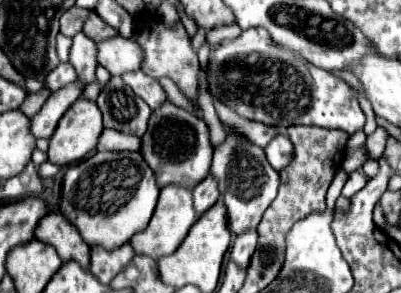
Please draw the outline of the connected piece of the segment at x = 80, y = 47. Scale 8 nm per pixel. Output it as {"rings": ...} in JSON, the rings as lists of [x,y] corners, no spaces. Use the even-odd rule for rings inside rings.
{"rings":[[[78,33],[74,37],[74,45],[70,51],[70,63],[78,71],[78,79],[82,83],[92,83],[94,81],[94,71],[96,71],[96,43],[86,37],[84,33]]]}

